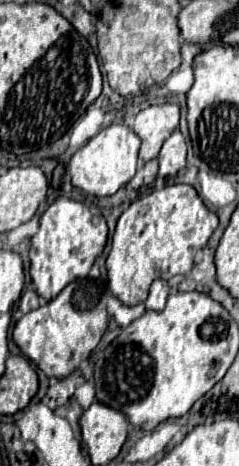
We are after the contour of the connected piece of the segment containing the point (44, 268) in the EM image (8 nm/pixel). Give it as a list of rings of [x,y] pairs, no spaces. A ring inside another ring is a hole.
[[[57,197],[41,215],[41,227],[31,239],[31,279],[43,299],[53,299],[67,283],[85,277],[107,243],[107,223],[103,215],[93,215],[79,201]]]

